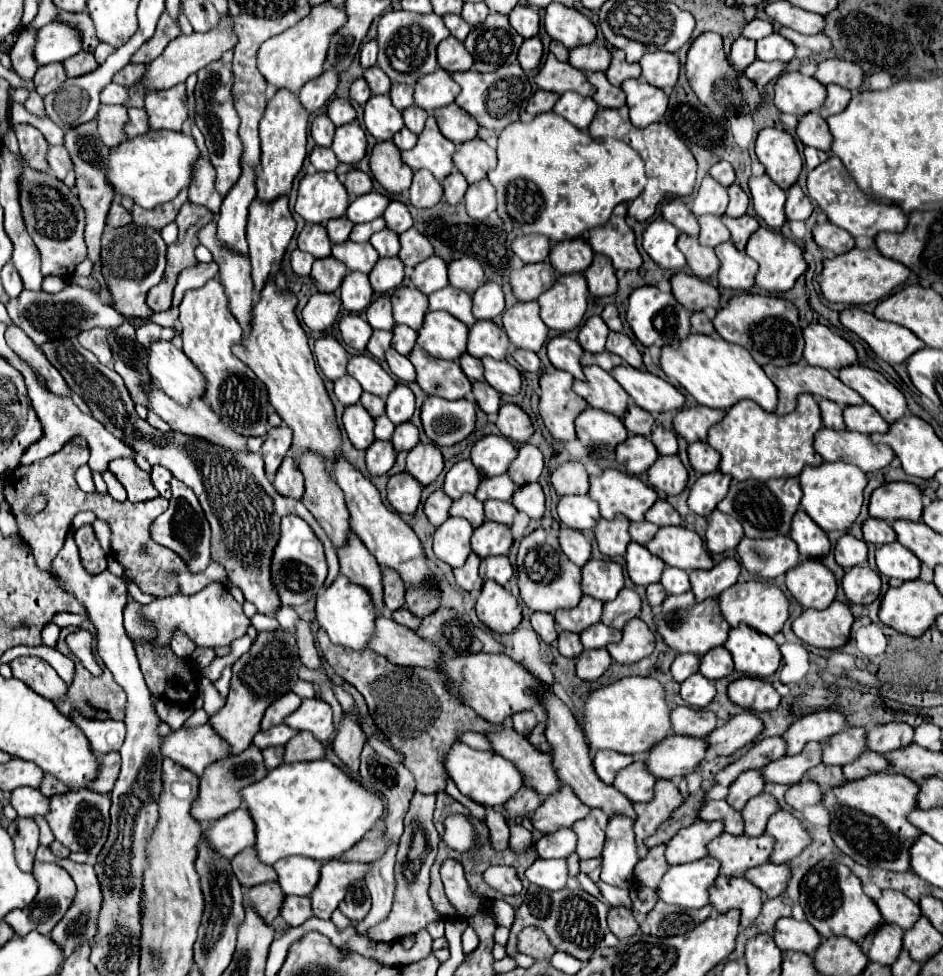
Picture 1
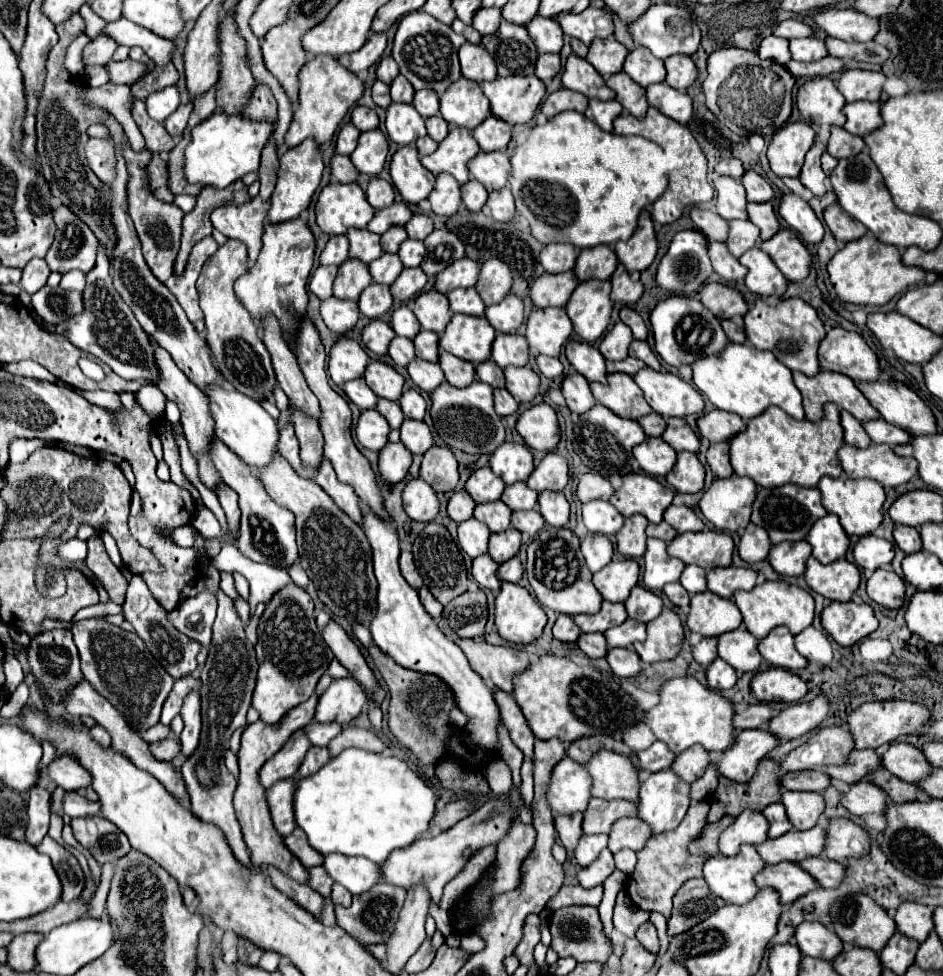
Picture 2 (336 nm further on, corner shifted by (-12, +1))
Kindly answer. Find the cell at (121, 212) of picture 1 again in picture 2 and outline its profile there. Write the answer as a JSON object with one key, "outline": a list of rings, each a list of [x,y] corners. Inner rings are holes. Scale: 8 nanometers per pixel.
{"outline":[[[160,154],[152,156],[148,172],[150,172],[150,190],[154,192],[154,196],[164,202],[172,202],[174,196],[172,192],[168,192],[168,164],[166,160],[160,158]]]}

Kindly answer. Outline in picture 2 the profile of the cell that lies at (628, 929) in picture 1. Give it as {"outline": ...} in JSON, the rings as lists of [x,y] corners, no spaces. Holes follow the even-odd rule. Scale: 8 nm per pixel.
{"outline":[[[644,922],[638,930],[636,930],[636,938],[640,940],[640,944],[652,952],[652,954],[658,954],[660,950],[660,942],[658,942],[658,936],[656,936],[656,926],[652,922]]]}

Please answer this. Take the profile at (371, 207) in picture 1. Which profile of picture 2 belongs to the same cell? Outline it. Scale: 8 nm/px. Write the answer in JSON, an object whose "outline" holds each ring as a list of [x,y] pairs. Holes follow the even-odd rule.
{"outline":[[[394,202],[392,206],[382,208],[374,214],[374,218],[368,224],[368,230],[376,234],[384,234],[392,226],[404,226],[410,218],[412,218],[410,208],[404,202]]]}

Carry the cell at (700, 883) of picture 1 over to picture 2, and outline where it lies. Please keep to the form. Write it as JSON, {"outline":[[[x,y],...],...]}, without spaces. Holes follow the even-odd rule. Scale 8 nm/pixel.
{"outline":[[[742,844],[740,852],[732,858],[712,856],[704,864],[704,880],[710,890],[728,904],[750,902],[758,888],[754,876],[764,868],[764,860],[754,844]]]}

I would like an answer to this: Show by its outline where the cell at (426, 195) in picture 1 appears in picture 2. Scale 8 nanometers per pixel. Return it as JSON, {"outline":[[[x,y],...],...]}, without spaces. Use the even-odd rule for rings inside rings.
{"outline":[[[438,174],[436,188],[428,196],[434,214],[452,216],[460,206],[460,184],[450,174]]]}

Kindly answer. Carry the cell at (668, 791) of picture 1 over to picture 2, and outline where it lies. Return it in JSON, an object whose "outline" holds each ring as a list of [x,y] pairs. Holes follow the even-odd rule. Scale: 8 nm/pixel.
{"outline":[[[692,802],[684,820],[680,822],[680,826],[676,830],[668,830],[668,832],[660,832],[660,836],[652,836],[648,840],[646,848],[636,852],[638,864],[636,864],[634,874],[630,876],[630,886],[634,890],[634,892],[630,892],[630,898],[640,910],[660,912],[666,918],[670,918],[672,898],[680,890],[680,886],[690,878],[702,876],[702,866],[708,860],[708,856],[690,854],[688,844],[692,844],[692,840],[696,840],[696,836],[700,836],[700,832],[704,830],[708,810],[710,810],[708,802]]]}

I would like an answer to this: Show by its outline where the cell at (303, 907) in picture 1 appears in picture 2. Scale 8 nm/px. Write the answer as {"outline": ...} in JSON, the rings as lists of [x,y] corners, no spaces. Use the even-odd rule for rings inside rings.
{"outline":[[[334,884],[334,888],[332,888],[332,902],[348,906],[350,904],[350,892],[342,884]]]}

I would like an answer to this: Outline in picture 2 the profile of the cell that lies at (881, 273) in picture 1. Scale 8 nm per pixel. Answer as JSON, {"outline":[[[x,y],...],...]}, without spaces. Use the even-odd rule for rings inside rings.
{"outline":[[[864,236],[860,240],[848,242],[842,250],[838,250],[828,262],[830,282],[840,300],[860,306],[882,306],[890,302],[896,294],[906,292],[910,286],[922,284],[926,272],[922,268],[912,268],[902,264],[900,250],[896,246],[882,244],[874,236]]]}

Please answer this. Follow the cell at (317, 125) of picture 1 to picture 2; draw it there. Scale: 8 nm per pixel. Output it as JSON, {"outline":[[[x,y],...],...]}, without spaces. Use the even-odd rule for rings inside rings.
{"outline":[[[344,124],[336,136],[336,152],[350,156],[356,150],[358,136],[360,136],[360,130],[354,124]]]}

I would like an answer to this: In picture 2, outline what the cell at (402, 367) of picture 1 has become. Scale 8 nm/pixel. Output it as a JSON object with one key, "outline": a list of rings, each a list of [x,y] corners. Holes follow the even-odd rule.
{"outline":[[[416,358],[408,364],[408,374],[410,374],[412,382],[418,388],[422,388],[424,392],[432,392],[434,388],[438,388],[444,382],[442,368],[434,362],[426,362],[422,358]]]}

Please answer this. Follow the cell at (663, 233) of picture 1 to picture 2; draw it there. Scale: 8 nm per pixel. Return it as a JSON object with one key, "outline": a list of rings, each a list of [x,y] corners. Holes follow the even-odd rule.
{"outline":[[[682,230],[672,238],[668,252],[662,256],[662,260],[658,264],[656,284],[662,290],[674,292],[674,294],[692,294],[692,292],[698,292],[708,282],[712,272],[714,272],[714,268],[712,268],[710,258],[708,258],[706,236],[700,234],[698,230]]]}

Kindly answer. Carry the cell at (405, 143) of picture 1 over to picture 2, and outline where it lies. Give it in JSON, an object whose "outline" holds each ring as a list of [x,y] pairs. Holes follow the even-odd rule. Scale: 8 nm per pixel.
{"outline":[[[424,136],[424,138],[418,138],[418,140],[416,140],[416,148],[418,148],[420,156],[424,156],[424,154],[432,154],[432,152],[436,152],[438,144],[436,144],[432,138]]]}

